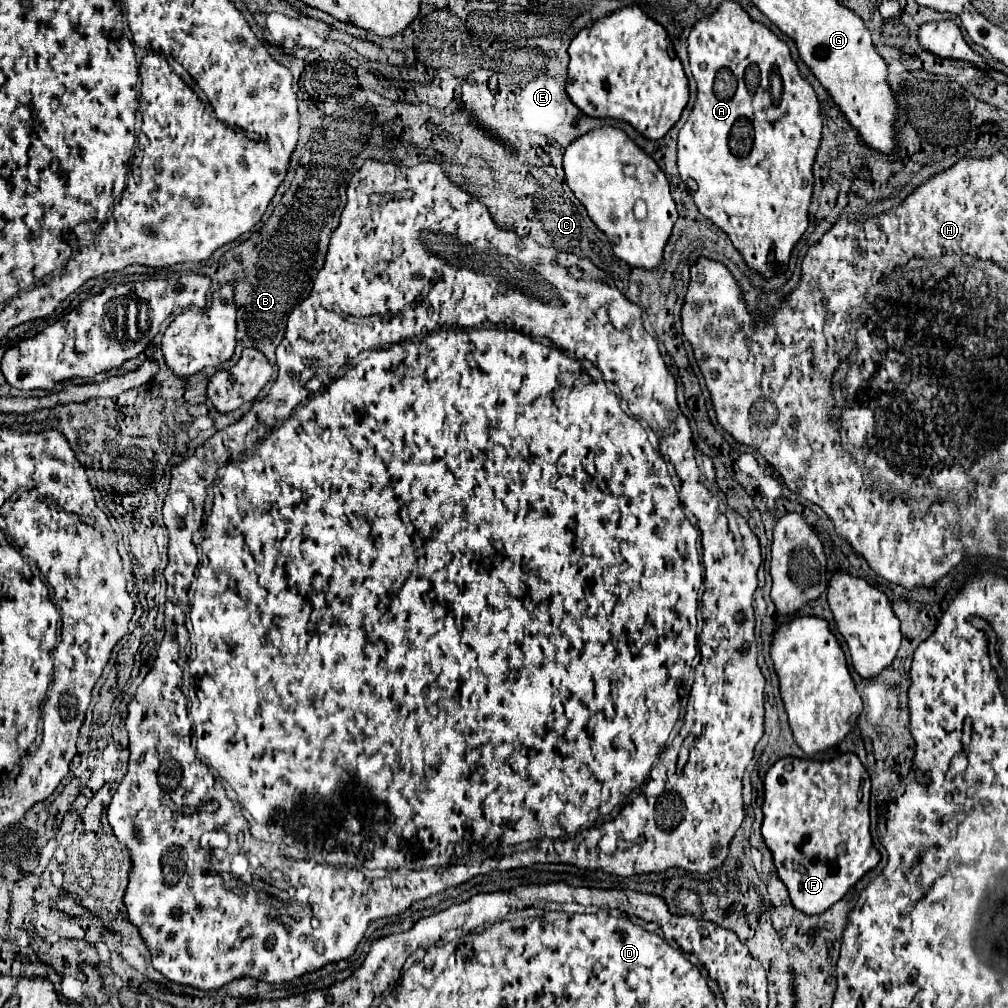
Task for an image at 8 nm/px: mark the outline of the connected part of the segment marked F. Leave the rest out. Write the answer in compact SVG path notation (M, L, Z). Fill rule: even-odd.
M844 753L830 763L784 757L764 777L762 835L774 855L778 877L788 887L792 905L804 915L822 915L838 903L848 889L880 863L880 853L870 835L870 777L854 753Z

